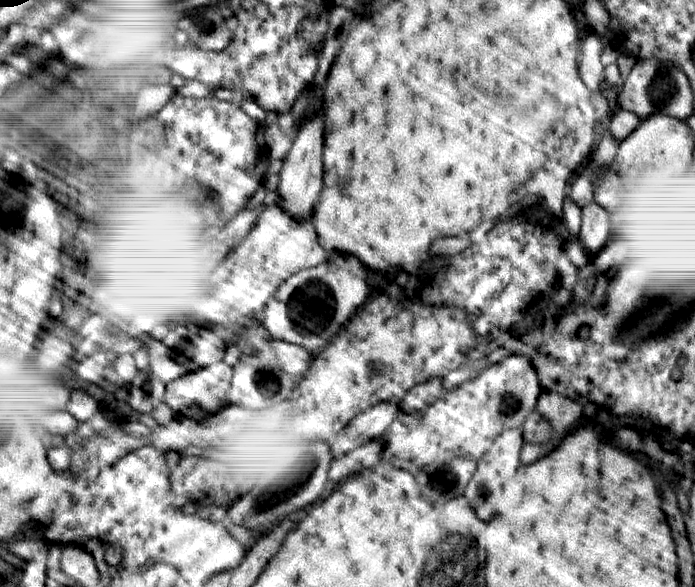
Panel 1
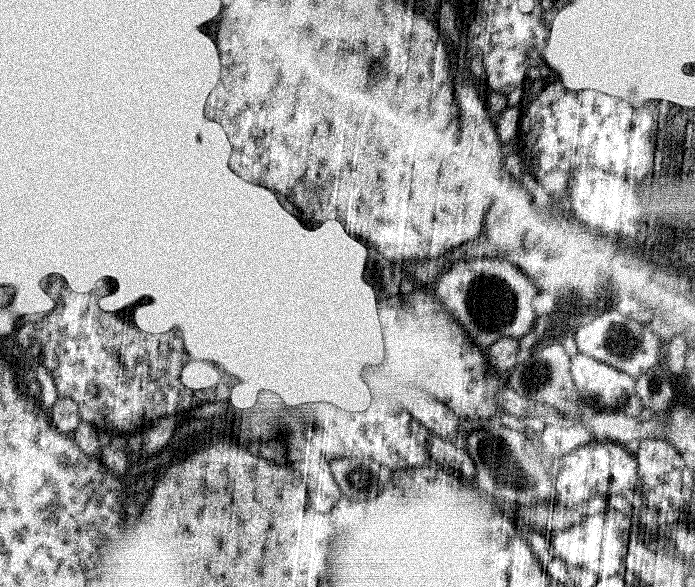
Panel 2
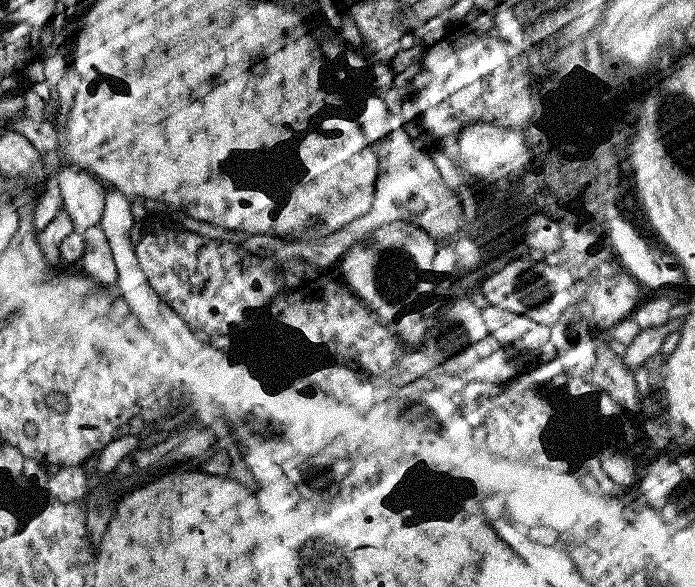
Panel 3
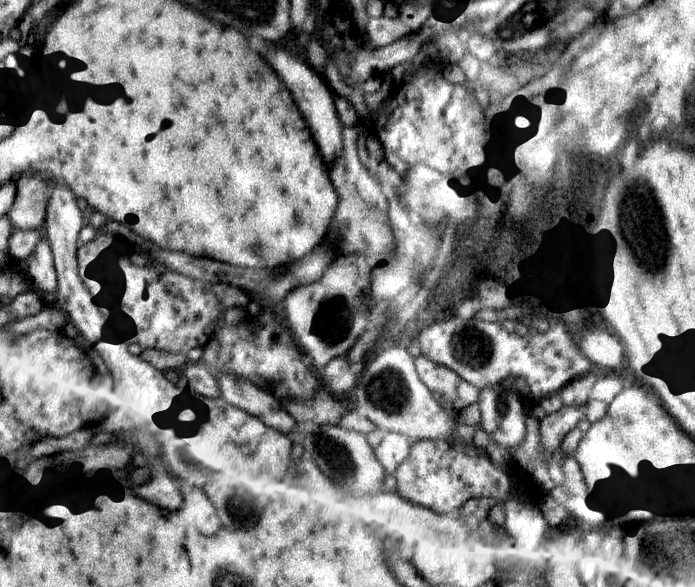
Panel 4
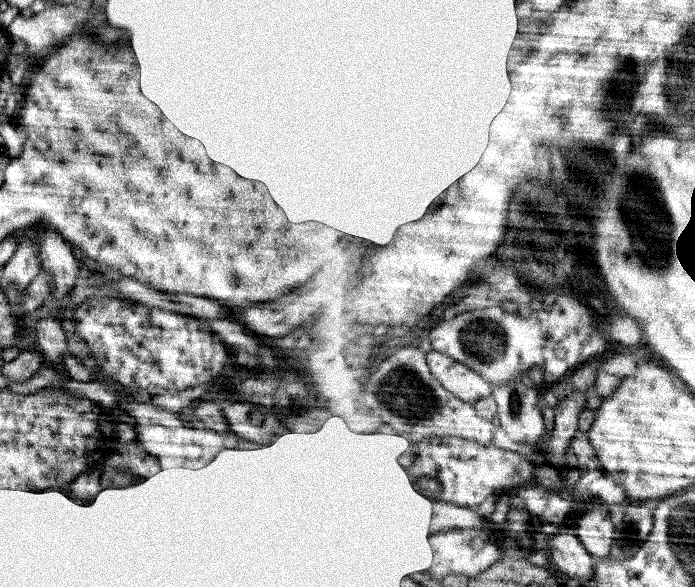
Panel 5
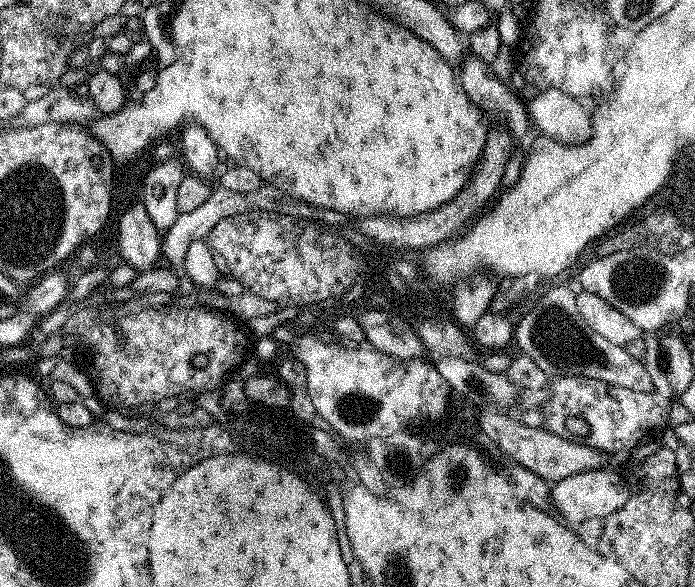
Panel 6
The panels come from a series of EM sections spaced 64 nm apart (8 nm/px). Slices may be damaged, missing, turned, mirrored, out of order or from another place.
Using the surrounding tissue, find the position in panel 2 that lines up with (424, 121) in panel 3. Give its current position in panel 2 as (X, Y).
(534, 152)

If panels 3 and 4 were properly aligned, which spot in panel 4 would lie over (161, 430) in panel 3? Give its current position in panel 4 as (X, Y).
(84, 436)

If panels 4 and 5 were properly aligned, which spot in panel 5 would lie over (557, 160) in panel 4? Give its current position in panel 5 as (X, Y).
(544, 143)

